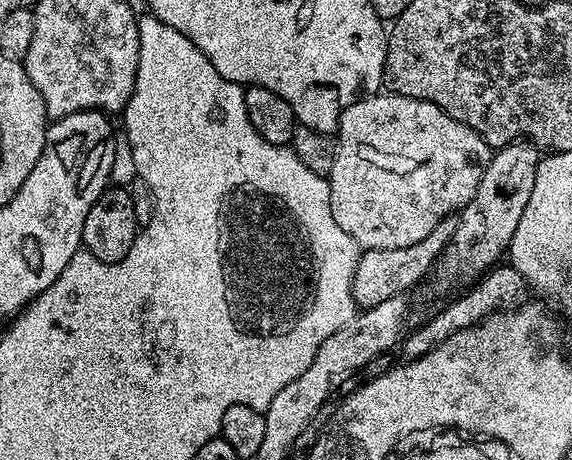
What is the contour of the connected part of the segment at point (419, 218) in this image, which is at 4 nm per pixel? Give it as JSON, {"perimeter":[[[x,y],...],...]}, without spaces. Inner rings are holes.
{"perimeter":[[[370,93],[344,107],[337,122],[335,138],[337,140],[335,165],[331,165],[331,173],[327,177],[331,193],[331,217],[335,221],[335,225],[339,225],[339,229],[343,229],[343,233],[347,233],[347,237],[355,240],[358,248],[367,251],[371,249],[404,249],[406,245],[415,245],[415,241],[423,241],[423,237],[427,237],[427,233],[431,233],[431,229],[435,229],[435,225],[439,225],[441,219],[460,212],[461,208],[467,205],[467,201],[471,201],[471,197],[475,197],[475,189],[487,169],[491,154],[491,148],[483,141],[483,137],[479,137],[479,133],[475,133],[470,127],[463,125],[463,121],[455,121],[450,115],[443,113],[443,109],[439,109],[439,105],[392,93]]]}

